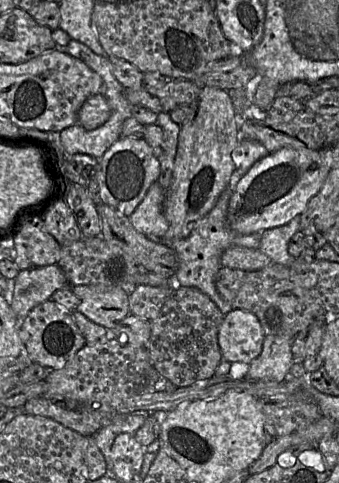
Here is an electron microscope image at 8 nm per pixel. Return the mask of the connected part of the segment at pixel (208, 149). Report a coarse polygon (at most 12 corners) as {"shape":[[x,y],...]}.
{"shape":[[202,87],[181,124],[164,242],[186,238],[236,170],[228,91]]}

